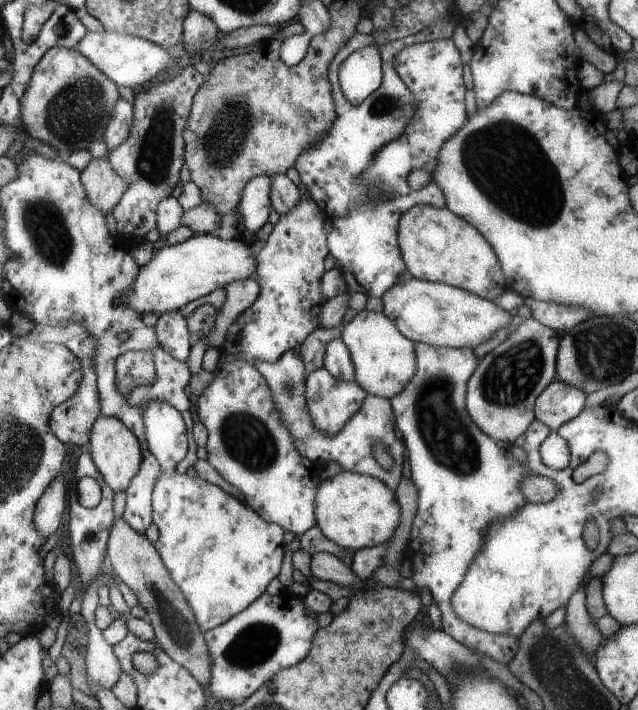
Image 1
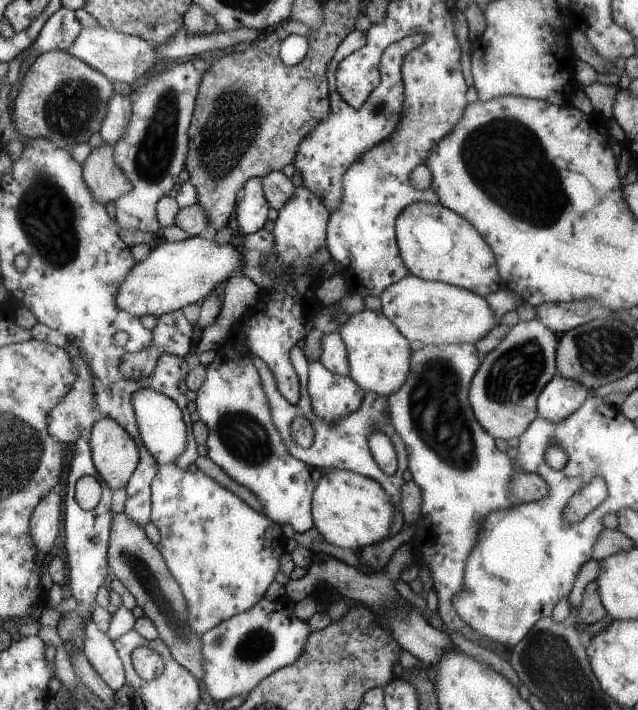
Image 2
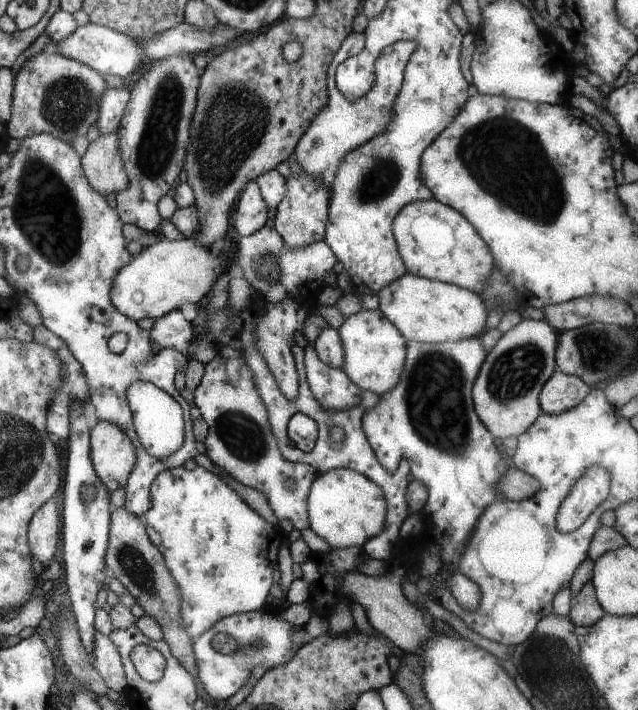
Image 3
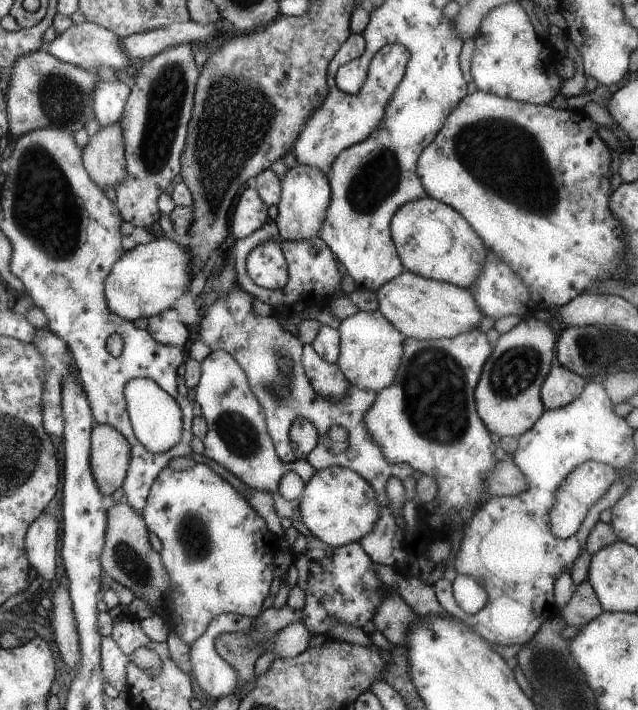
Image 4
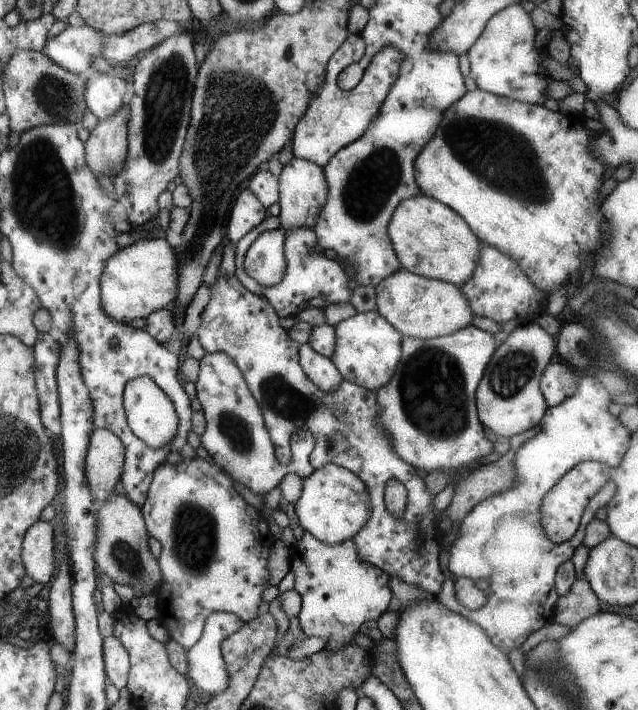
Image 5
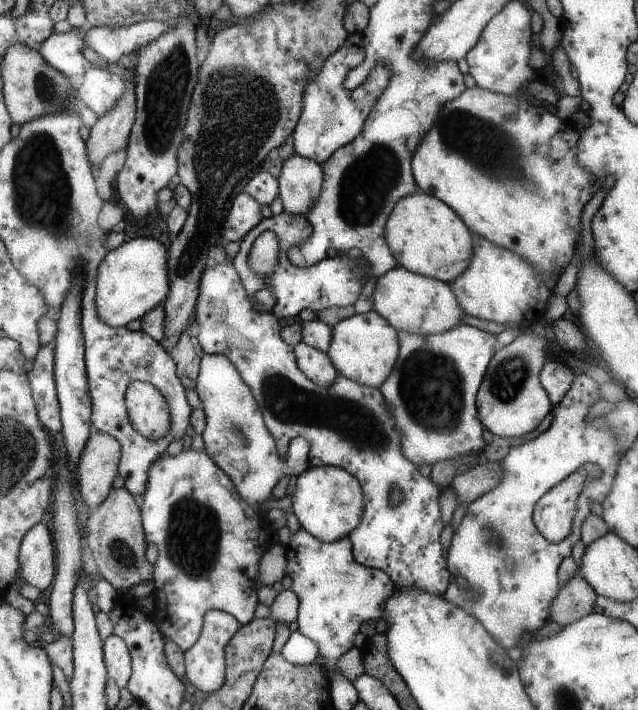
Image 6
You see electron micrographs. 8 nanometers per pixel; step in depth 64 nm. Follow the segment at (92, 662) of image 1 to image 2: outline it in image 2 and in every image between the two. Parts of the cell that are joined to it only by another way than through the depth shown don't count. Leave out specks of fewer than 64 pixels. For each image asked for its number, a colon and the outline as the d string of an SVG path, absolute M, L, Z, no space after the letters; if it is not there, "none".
2: M95 620L87 624L87 658L93 662L93 668L101 674L101 678L109 684L109 688L117 694L127 682L125 664L115 648L115 642L99 630Z

